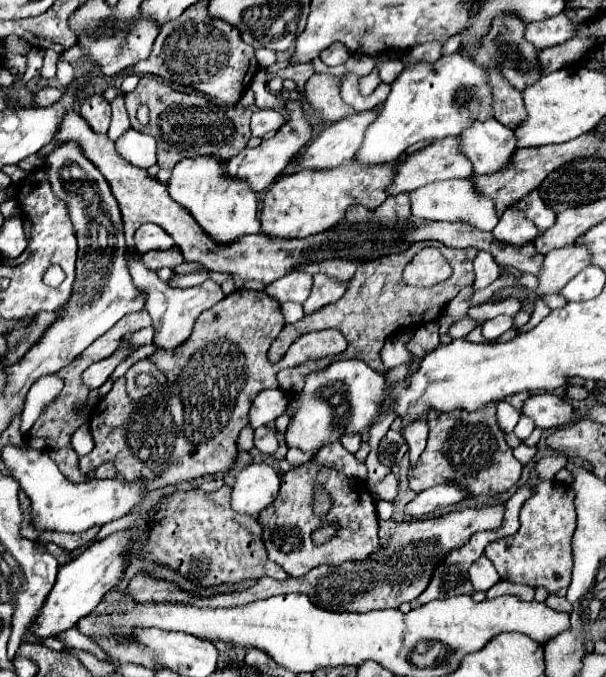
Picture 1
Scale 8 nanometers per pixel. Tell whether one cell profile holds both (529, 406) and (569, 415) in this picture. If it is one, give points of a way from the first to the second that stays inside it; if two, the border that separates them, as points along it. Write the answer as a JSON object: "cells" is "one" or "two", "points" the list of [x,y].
{"cells":"one","points":[[548,403]]}

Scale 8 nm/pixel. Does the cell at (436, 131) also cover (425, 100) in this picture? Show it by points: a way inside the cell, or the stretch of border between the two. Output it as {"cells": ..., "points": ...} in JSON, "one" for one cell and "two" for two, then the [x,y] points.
{"cells":"one","points":[[423,118]]}

